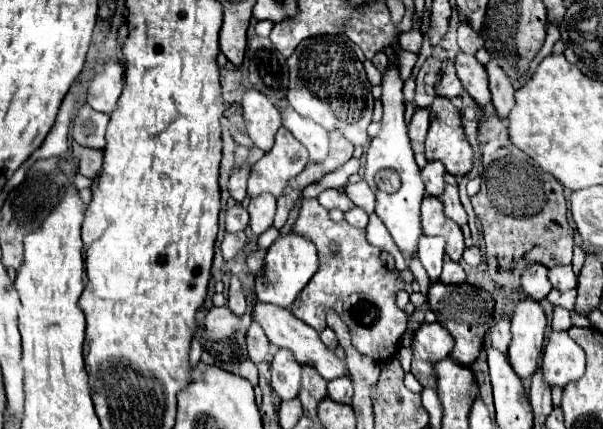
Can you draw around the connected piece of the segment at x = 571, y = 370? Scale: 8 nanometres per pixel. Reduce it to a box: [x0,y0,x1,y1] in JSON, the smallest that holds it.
[543,330,585,386]

